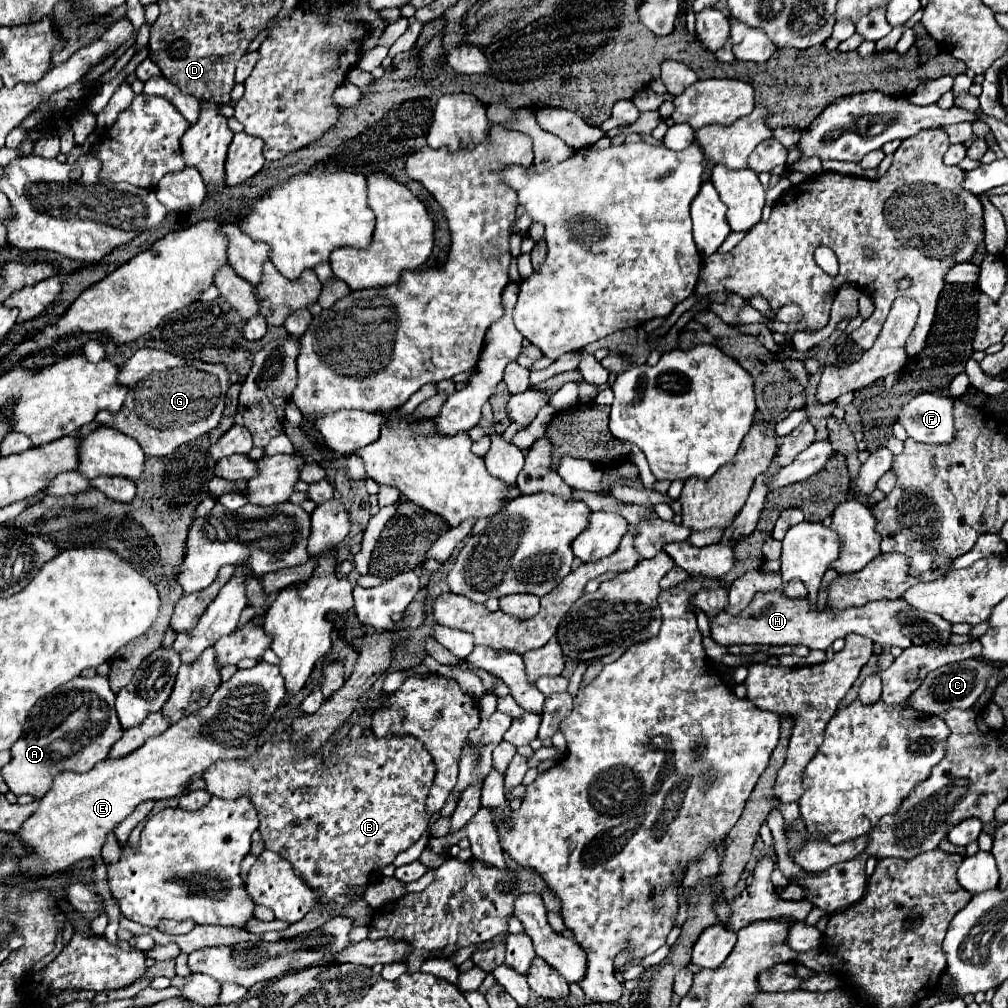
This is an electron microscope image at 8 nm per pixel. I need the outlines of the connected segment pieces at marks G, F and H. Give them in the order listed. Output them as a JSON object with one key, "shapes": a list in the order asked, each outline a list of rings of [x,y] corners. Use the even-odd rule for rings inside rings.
{"shapes":[[[[139,348],[120,366],[117,383],[131,388],[129,400],[125,400],[117,414],[99,412],[95,420],[101,426],[111,426],[135,438],[147,456],[167,456],[177,446],[207,434],[219,424],[229,388],[229,372],[225,364],[209,364],[203,360],[187,362],[165,350]]],[[[931,392],[917,394],[899,412],[897,422],[917,442],[943,444],[953,440],[953,400]]],[[[779,592],[759,594],[751,602],[751,616],[731,616],[727,612],[719,612],[715,618],[709,618],[711,638],[721,646],[733,644],[803,644],[807,648],[827,650],[833,640],[843,638],[851,632],[871,638],[873,642],[889,648],[909,648],[913,644],[927,648],[943,648],[951,638],[951,622],[939,618],[937,614],[927,614],[911,608],[903,598],[889,602],[869,602],[861,608],[843,610],[843,614],[827,614],[827,610],[817,610],[809,606],[809,600],[791,600]]]]}

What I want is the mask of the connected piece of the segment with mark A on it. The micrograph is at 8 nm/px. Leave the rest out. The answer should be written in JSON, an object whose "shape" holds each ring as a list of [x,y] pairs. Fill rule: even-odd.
{"shape":[[[77,676],[77,678],[69,680],[67,684],[59,686],[55,692],[37,700],[37,704],[29,712],[25,726],[27,726],[27,730],[13,744],[13,748],[11,748],[13,758],[9,764],[5,764],[1,768],[1,776],[13,794],[17,794],[17,796],[31,794],[35,798],[43,798],[51,790],[51,782],[59,772],[65,772],[65,770],[87,772],[97,762],[105,760],[111,746],[123,734],[117,714],[115,714],[115,694],[109,688],[109,682],[105,676],[93,676],[93,678]],[[91,706],[93,706],[93,710],[109,710],[109,712],[99,712],[103,716],[99,720],[93,720],[89,714]],[[77,710],[81,710],[83,720],[79,720],[77,724],[69,724],[67,730],[61,730],[61,736],[55,736],[53,728],[63,726],[63,722],[67,724]]]}

